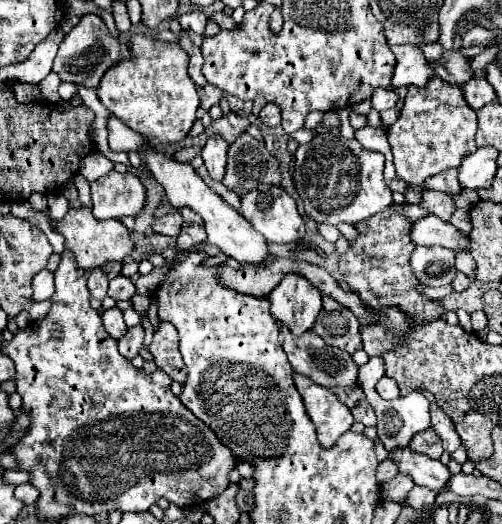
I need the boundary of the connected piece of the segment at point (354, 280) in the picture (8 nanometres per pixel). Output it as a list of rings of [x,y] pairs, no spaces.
[[[386,207],[386,211],[356,223],[358,237],[350,241],[350,249],[340,255],[338,269],[348,283],[348,289],[354,291],[362,303],[374,313],[380,315],[386,307],[400,307],[400,311],[408,317],[412,325],[424,325],[436,321],[444,315],[444,309],[438,301],[424,297],[418,291],[420,281],[416,279],[410,267],[410,255],[414,251],[414,241],[410,239],[414,221],[410,221],[404,213]]]

